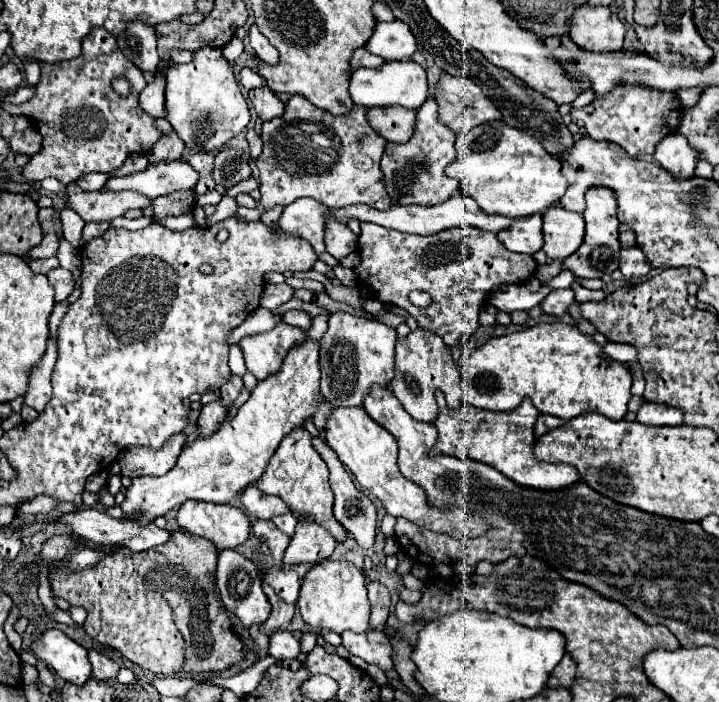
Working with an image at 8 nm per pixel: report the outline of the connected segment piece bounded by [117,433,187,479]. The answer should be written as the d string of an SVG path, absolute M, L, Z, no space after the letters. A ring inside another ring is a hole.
M177 433L167 443L165 449L149 449L149 447L129 447L121 453L117 463L121 465L121 475L135 479L135 477L159 477L173 469L177 463L177 455L181 453L181 447L185 443L185 435Z

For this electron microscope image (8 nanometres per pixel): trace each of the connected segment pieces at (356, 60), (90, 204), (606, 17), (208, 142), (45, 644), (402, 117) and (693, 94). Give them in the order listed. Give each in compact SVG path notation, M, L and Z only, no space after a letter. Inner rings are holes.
M359 47L353 55L353 61L351 61L351 71L355 71L357 67L379 67L383 63L383 57L379 55L373 55L367 51L367 47Z
M75 183L69 187L71 207L83 217L85 223L101 223L121 217L129 209L145 209L151 205L149 199L139 197L139 193L101 193L101 191L81 191Z
M581 5L571 17L571 39L593 53L617 53L623 49L625 27L609 7Z
M199 49L195 59L167 69L165 119L173 125L181 141L195 153L217 153L227 141L239 135L249 123L249 107L239 91L233 69L219 49Z
M47 629L33 645L31 651L37 659L49 665L61 679L83 685L91 677L91 665L87 659L87 649L77 645L59 629Z
M373 107L367 111L369 125L391 143L405 143L415 131L417 111L401 107Z
M681 89L681 93L677 93L677 97L683 103L683 107L689 107L689 105L697 103L697 97L701 95L701 91L703 89Z

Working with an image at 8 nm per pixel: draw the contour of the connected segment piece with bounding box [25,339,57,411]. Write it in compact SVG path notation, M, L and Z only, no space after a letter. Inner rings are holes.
M49 339L47 351L45 351L41 363L37 365L37 369L33 369L31 379L29 379L29 387L25 393L25 405L33 407L35 411L43 411L45 405L53 397L51 373L53 373L55 361L57 361L57 343L53 339Z

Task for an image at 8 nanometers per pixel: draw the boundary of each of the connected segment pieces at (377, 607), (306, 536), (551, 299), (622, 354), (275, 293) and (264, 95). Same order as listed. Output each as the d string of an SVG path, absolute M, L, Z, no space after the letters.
M369 581L367 589L369 589L369 601L371 601L369 629L381 629L381 627L385 627L387 617L389 617L391 595L389 595L387 587L381 585L379 581Z
M297 517L295 535L285 551L283 563L297 565L297 563L317 563L327 559L335 549L333 535L321 527L313 517Z
M563 289L563 291L551 291L551 293L543 299L541 307L543 307L545 313L559 317L559 315L563 315L563 313L567 311L567 307L569 307L571 303L575 303L575 293L573 293L573 289Z
M609 343L605 347L605 353L625 365L631 365L631 363L639 363L637 361L637 347L633 345L623 345L623 343Z
M287 283L281 285L265 285L261 293L261 307L265 309L279 309L293 297L293 289Z
M257 87L257 89L251 89L249 91L249 99L253 103L253 109L257 111L257 115L267 121L267 119L275 119L275 117L281 117L283 113L283 103L279 101L279 97L267 87Z

